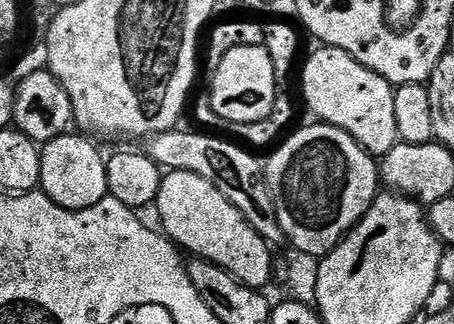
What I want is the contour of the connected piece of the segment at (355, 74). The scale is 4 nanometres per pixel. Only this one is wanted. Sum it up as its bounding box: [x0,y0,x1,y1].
[299,46,398,156]

